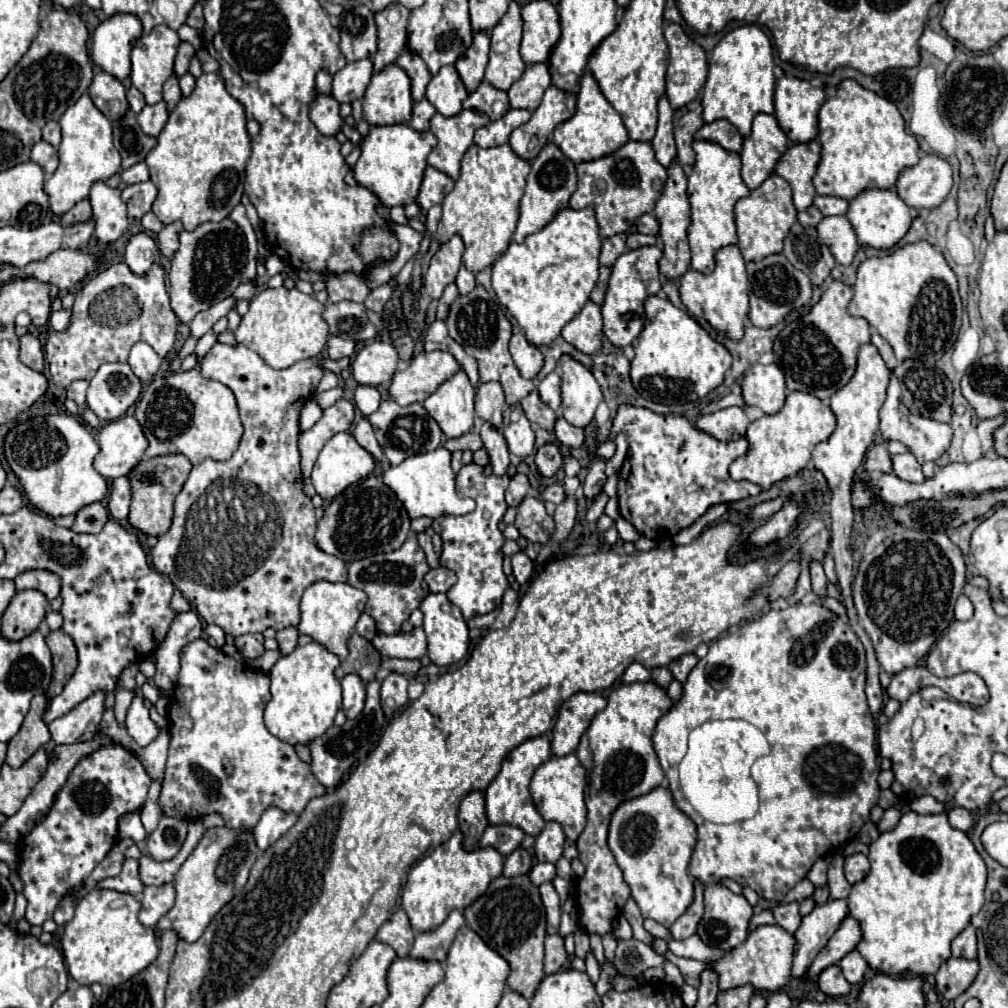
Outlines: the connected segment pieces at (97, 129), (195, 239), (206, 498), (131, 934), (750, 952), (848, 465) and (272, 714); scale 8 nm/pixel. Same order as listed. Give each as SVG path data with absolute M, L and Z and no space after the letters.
M84 94L70 106L60 118L62 142L60 142L60 164L56 172L44 182L44 192L50 198L50 210L60 216L66 214L76 202L84 200L94 182L104 182L122 170L120 154L112 144L112 124L108 118L92 104L90 96Z
M230 218L222 222L204 222L194 232L180 232L180 248L172 256L168 270L170 306L178 324L188 324L198 312L204 312L234 294L244 280L246 254L246 236Z
M214 344L200 366L204 378L216 380L234 392L244 434L230 460L214 462L206 458L192 468L182 492L176 496L172 526L152 548L152 566L172 580L182 596L196 606L206 624L216 624L230 636L264 632L266 628L282 630L286 626L298 626L298 604L312 582L346 582L346 564L340 558L322 552L314 542L314 506L302 492L300 474L298 418L306 400L318 388L324 368L318 358L308 358L290 368L274 370L262 362L254 350L242 344Z
M96 888L78 902L74 918L64 926L62 932L62 952L70 976L80 986L118 986L156 960L156 932L138 922L138 912L140 902L134 896L114 890Z
M758 926L756 930L752 930L746 938L746 942L734 950L730 950L728 954L724 954L720 960L710 960L710 962L700 962L700 960L688 960L688 958L676 958L671 951L666 951L664 958L674 962L682 976L684 982L698 988L700 984L700 974L706 968L712 968L718 974L718 988L720 992L724 990L732 990L744 984L754 986L758 992L776 992L780 988L784 988L790 980L790 968L792 968L792 954L794 954L794 936L788 934L784 928L780 926Z
M864 344L860 348L858 354L858 366L856 366L856 374L852 376L852 380L840 388L832 398L830 398L830 408L838 420L836 430L832 432L832 436L824 442L820 442L814 452L812 452L812 464L814 468L818 468L830 488L832 488L832 504L830 504L830 512L832 512L832 556L836 562L836 576L838 576L838 586L840 586L840 594L844 596L844 606L848 612L848 624L852 626L852 630L856 632L856 636L860 638L860 642L866 648L866 658L868 658L868 682L866 682L866 696L868 696L868 706L872 716L876 718L878 712L882 710L882 688L878 682L878 674L880 674L880 664L876 660L872 642L868 638L868 634L864 632L864 628L858 622L856 610L854 610L854 602L852 602L852 566L854 566L854 558L852 552L848 550L850 546L850 528L852 528L852 504L850 504L850 486L852 486L852 476L856 472L856 468L864 462L864 456L868 452L868 448L874 444L874 436L878 430L878 412L884 404L886 398L886 388L888 388L888 378L890 378L890 370L886 368L884 360L880 358L878 350L874 344Z
M318 642L298 646L292 654L280 658L272 670L272 700L266 706L266 726L268 730L286 744L304 744L308 746L312 738L324 734L332 724L334 716L342 706L342 688L340 680L334 676L338 668L338 658L328 652Z

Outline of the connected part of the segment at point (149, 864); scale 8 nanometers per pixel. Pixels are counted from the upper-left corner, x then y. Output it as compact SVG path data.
M140 856L138 876L144 886L162 886L164 882L172 882L178 866L164 866L162 862L154 862L150 856Z

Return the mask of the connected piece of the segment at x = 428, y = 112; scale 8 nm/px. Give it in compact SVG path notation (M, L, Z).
M424 98L424 100L420 100L420 102L414 104L410 126L412 126L414 130L424 132L424 130L430 128L430 118L432 118L434 114L436 114L436 108L434 108L434 106Z

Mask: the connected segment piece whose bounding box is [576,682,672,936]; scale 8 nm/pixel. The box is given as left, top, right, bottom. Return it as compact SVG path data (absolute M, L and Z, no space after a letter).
M646 682L646 684L624 684L608 696L608 706L594 716L590 724L590 752L594 768L588 776L588 824L576 840L578 858L586 866L582 878L576 880L576 904L580 908L578 924L586 934L604 936L612 930L612 920L622 914L626 900L630 898L628 884L622 878L612 850L608 848L608 822L612 810L630 798L648 794L650 790L664 784L664 772L652 746L652 732L660 716L672 708L672 700L666 690Z

